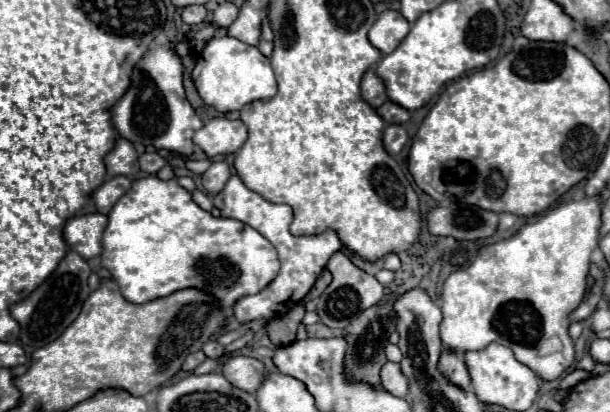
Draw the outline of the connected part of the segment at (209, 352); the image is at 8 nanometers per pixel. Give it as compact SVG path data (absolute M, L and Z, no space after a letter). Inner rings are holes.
M210 338L206 344L204 344L204 354L208 356L208 358L220 358L222 354L224 354L224 346L220 344L220 342L216 342L214 338Z

